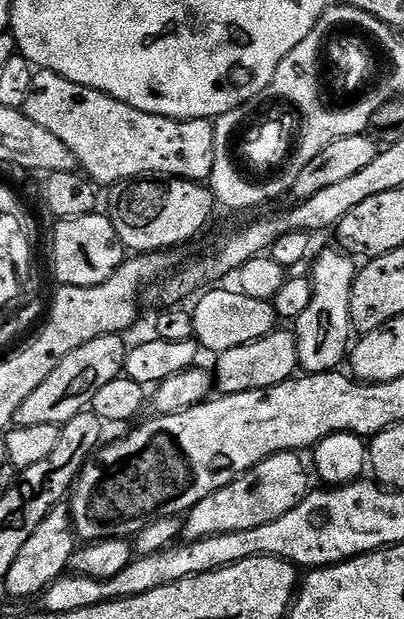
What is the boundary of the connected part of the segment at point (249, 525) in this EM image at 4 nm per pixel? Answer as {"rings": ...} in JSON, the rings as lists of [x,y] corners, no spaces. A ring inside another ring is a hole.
{"rings":[[[277,452],[271,458],[267,458],[263,462],[259,462],[258,464],[256,464],[256,466],[254,466],[254,468],[244,472],[244,474],[242,474],[239,478],[235,478],[234,480],[232,480],[227,486],[223,486],[219,490],[215,490],[207,498],[203,498],[200,502],[198,502],[197,505],[195,505],[193,508],[189,509],[187,515],[184,517],[184,520],[183,520],[183,536],[184,536],[184,539],[186,541],[202,540],[203,538],[207,538],[208,536],[214,536],[215,534],[231,534],[235,530],[252,530],[252,528],[255,527],[255,526],[267,526],[267,522],[275,522],[275,518],[283,518],[283,514],[287,514],[287,510],[295,510],[295,506],[299,506],[299,502],[303,502],[303,498],[305,496],[308,496],[310,491],[311,491],[311,485],[309,485],[309,472],[310,472],[310,469],[307,467],[307,464],[306,464],[307,469],[305,469],[305,464],[304,464],[303,461],[300,460],[301,458],[302,457],[300,455],[298,455],[298,453],[295,453],[295,452]]]}

